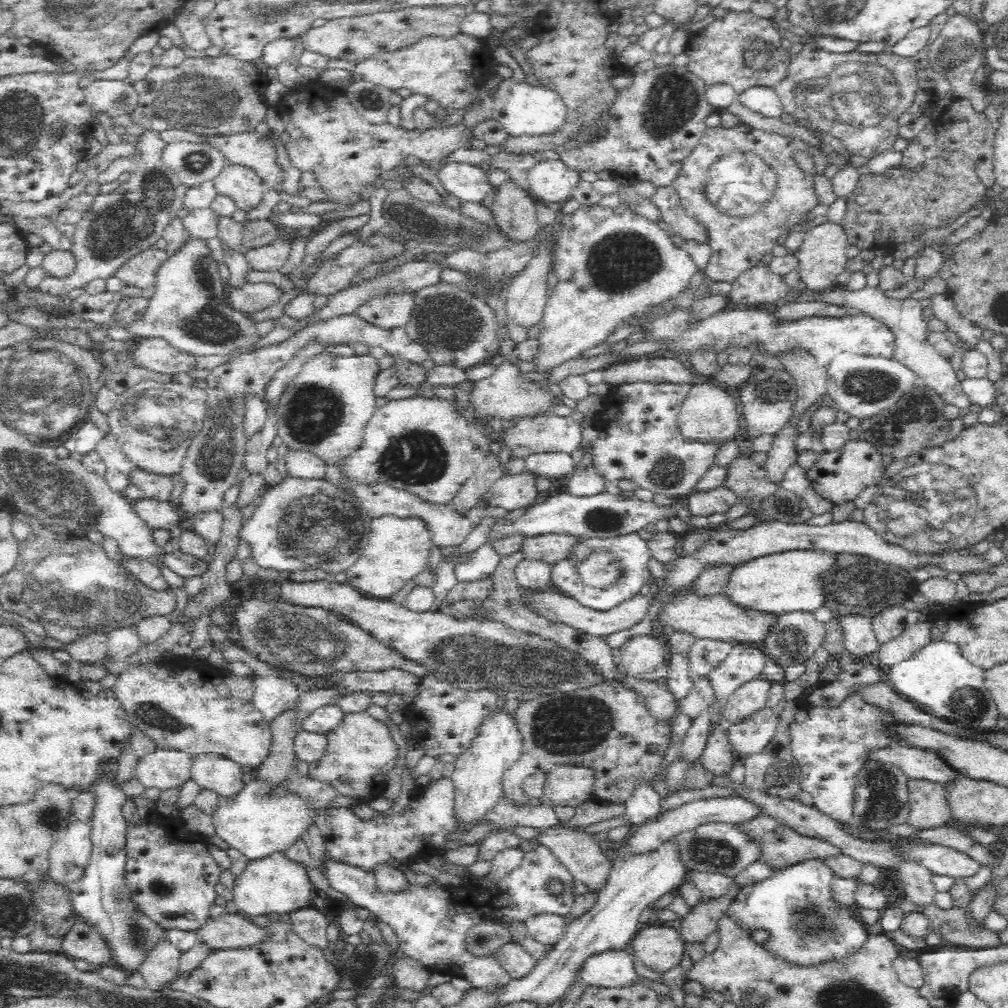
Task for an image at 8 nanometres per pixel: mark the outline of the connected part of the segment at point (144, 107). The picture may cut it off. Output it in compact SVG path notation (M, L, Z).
M222 54L220 57L188 57L182 64L177 67L166 68L164 65L154 66L153 69L142 79L138 80L135 83L131 84L134 87L134 91L136 91L136 95L138 95L138 100L136 106L134 106L131 117L134 123L139 124L144 129L148 129L149 131L162 131L169 128L177 128L177 129L189 129L189 131L193 131L199 135L213 135L218 132L228 133L230 131L242 131L242 130L255 130L256 124L260 122L260 120L265 118L267 114L267 106L265 106L264 102L259 102L260 100L260 90L261 85L266 82L265 77L259 74L255 69L252 63L238 60L236 57L232 55L224 55Z

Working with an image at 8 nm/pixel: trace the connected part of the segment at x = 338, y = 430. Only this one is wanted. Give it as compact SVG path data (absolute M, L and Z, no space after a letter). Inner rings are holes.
M321 353L308 360L280 397L275 412L278 418L277 443L318 456L318 459L324 461L326 468L328 466L341 468L345 460L362 447L365 426L377 408L373 389L380 372L379 362L370 355L338 356L338 354Z

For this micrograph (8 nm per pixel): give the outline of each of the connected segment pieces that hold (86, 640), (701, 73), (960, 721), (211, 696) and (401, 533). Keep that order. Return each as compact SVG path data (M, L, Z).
M104 631L84 632L64 647L72 658L83 664L98 663L108 652L107 633Z
M730 11L723 17L716 18L715 21L710 23L707 27L700 29L696 33L689 36L687 40L685 52L690 56L690 61L687 64L687 67L694 73L697 74L702 80L707 84L712 83L722 83L729 82L738 93L741 93L743 90L746 90L748 87L752 86L762 86L762 87L773 87L779 80L782 80L783 75L786 74L786 68L788 66L788 55L786 49L782 48L780 45L780 35L770 24L769 18L756 17L749 11Z
M929 642L912 658L890 667L887 675L893 691L918 710L934 712L932 716L974 735L998 730L1000 716L992 693L985 685L985 670L972 664L953 642Z
M196 657L189 658L177 658L174 662L160 662L155 663L144 662L140 666L130 665L126 669L122 669L120 673L117 674L116 682L109 690L114 699L120 703L120 706L124 709L126 717L129 718L129 721L140 729L142 732L145 732L156 744L156 746L164 748L174 748L176 750L181 750L193 756L195 755L207 755L214 754L220 757L227 758L228 760L237 762L238 764L256 768L266 760L268 750L271 746L271 728L269 724L264 720L262 713L256 710L256 707L253 705L253 701L246 701L238 698L231 694L231 691L223 683L223 670L217 669L214 666L211 666L206 660Z
M382 514L371 518L370 542L362 556L348 568L347 582L360 593L377 599L389 598L400 591L408 580L428 565L430 550L436 546L427 520L417 514Z

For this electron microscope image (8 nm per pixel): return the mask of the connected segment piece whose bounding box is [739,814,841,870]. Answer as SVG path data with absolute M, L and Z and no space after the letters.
M758 814L748 821L744 821L739 827L744 831L744 836L748 840L758 844L757 848L759 848L760 853L757 862L760 861L776 870L805 862L807 859L818 858L825 861L828 856L837 856L841 852L824 840L800 835L797 831L782 825L777 819L769 815Z

